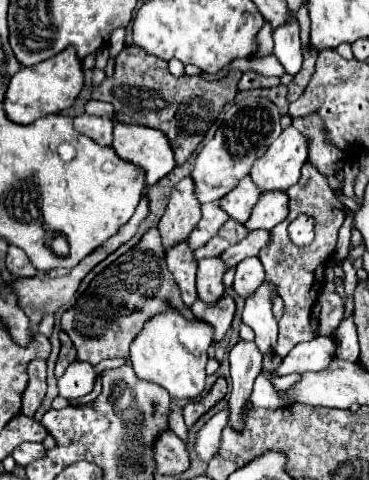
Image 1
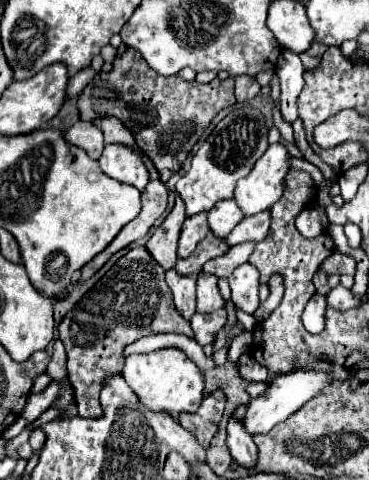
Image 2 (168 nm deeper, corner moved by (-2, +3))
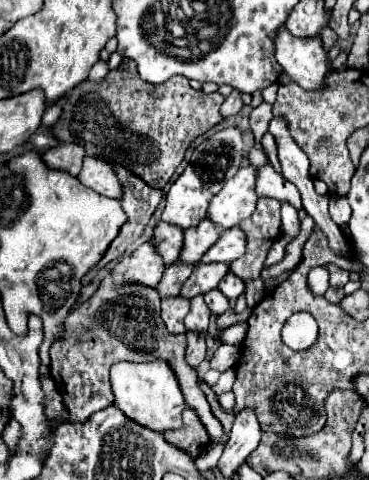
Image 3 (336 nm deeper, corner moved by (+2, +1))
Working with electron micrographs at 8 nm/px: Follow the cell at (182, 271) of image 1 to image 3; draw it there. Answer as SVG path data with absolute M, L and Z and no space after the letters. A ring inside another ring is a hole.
M168 297L162 301L162 321L168 329L168 333L186 333L186 327L184 327L184 317L190 309L190 301L188 299L182 299L182 297Z

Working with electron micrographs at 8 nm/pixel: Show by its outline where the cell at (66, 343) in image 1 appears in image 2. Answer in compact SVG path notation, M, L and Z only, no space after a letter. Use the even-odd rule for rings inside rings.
M58 339L54 341L54 355L46 371L52 379L66 379L66 349L64 343Z

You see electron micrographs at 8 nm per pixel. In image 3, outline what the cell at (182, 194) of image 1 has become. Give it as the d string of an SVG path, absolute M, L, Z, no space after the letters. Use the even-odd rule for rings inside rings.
M144 243L140 245L130 257L124 257L120 263L114 265L112 277L114 283L138 283L138 285L152 285L156 287L162 279L164 263L162 257L154 251L154 245Z

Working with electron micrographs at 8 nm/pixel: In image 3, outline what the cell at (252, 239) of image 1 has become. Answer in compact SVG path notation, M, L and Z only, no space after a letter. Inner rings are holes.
M198 263L196 269L192 271L192 275L188 277L188 281L182 285L180 297L192 299L196 295L204 295L212 289L218 287L218 281L228 273L228 265L226 263Z

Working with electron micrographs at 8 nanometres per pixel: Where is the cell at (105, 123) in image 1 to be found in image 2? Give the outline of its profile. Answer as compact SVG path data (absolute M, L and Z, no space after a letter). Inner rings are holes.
M76 121L68 131L66 131L66 139L76 145L82 147L92 159L100 159L102 151L104 151L104 139L102 139L102 129L96 123L86 123L86 121Z

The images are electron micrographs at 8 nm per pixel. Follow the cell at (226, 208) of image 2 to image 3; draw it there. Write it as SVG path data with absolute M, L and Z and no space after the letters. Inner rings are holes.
M202 219L196 227L186 229L178 263L188 263L188 265L200 263L202 255L218 241L218 237L220 237L218 229L208 219Z

